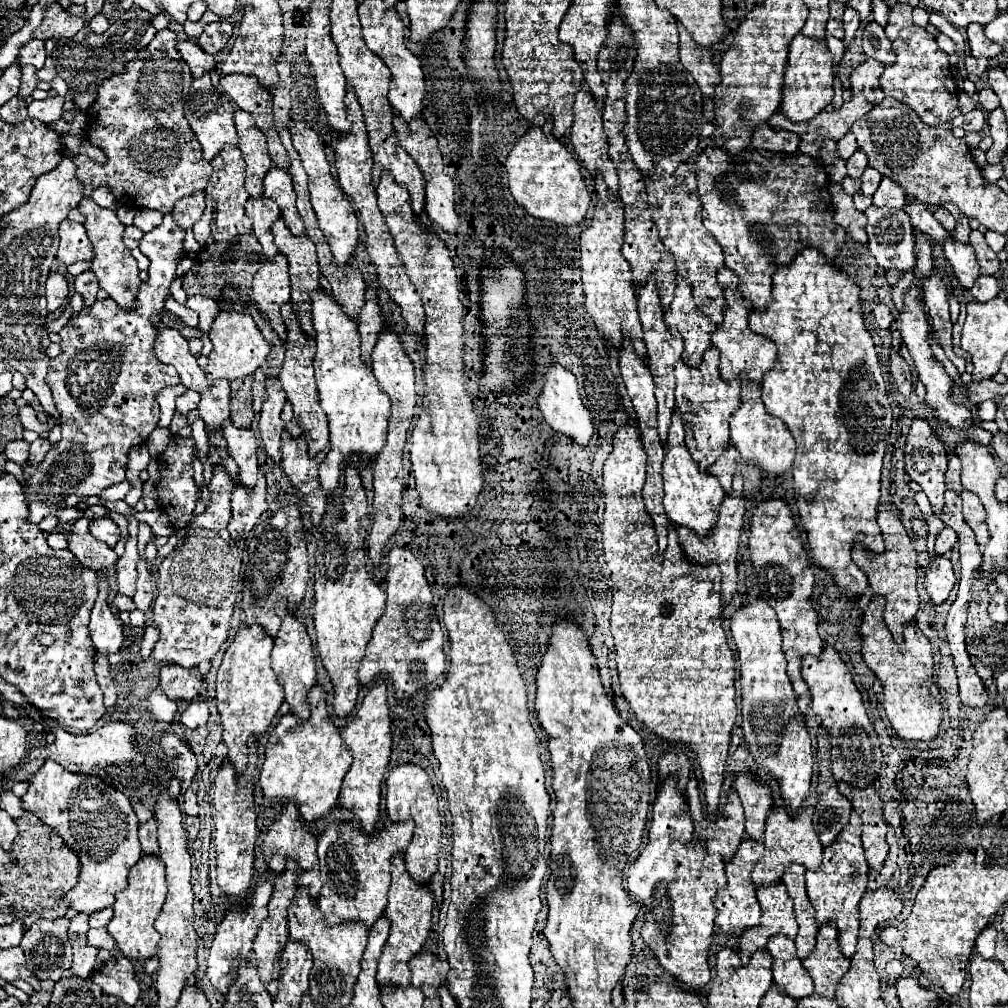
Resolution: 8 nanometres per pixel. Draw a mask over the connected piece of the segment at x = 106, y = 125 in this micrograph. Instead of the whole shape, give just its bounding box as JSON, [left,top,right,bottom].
[76,29,212,213]

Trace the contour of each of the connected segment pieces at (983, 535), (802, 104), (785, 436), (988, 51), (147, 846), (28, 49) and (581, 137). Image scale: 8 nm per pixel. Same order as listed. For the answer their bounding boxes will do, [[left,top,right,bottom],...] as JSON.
[[960,491,990,545],[780,33,834,121],[730,381,794,473],[966,23,1002,59],[140,819,158,855],[18,39,46,69],[570,89,618,193]]

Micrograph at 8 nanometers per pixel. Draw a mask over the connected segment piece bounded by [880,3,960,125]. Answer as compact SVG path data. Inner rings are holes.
M898 3L890 9L886 37L892 41L898 63L884 67L880 87L886 95L912 107L926 125L940 125L960 115L958 89L948 67L948 55L938 47L936 39L922 27L912 23L912 7Z

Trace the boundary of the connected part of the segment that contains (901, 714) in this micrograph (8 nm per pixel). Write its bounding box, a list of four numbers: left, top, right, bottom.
[862,593,950,743]

